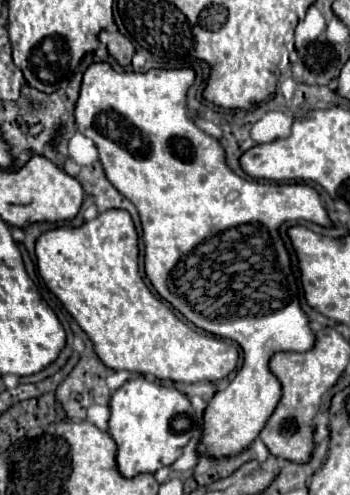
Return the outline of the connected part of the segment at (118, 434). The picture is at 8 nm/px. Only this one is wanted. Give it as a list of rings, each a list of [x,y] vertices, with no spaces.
[[[143,376],[127,380],[111,396],[109,408],[109,434],[117,444],[117,468],[125,478],[135,478],[143,472],[153,474],[163,466],[171,466],[181,456],[185,444],[201,430],[185,394],[177,388],[145,380]]]

